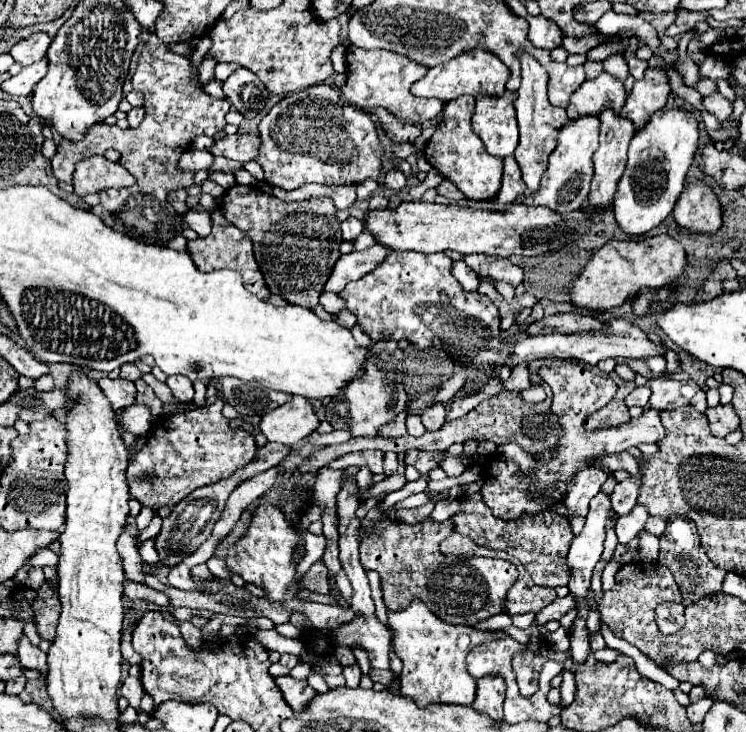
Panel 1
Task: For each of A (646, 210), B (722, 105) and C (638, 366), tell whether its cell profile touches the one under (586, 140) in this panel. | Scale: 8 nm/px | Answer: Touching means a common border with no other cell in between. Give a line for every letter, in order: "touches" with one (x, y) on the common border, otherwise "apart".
A: apart
B: apart
C: apart

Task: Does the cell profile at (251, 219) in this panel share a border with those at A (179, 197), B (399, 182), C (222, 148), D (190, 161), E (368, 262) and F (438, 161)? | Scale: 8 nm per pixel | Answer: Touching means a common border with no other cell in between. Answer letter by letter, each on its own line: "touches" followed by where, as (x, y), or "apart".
A: apart
B: apart
C: apart
D: apart
E: touches (331, 272)
F: apart

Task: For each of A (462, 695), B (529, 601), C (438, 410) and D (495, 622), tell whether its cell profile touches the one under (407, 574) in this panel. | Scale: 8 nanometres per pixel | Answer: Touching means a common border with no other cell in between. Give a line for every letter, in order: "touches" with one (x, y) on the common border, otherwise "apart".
A: touches (431, 613)
B: touches (510, 586)
C: apart
D: touches (486, 617)

